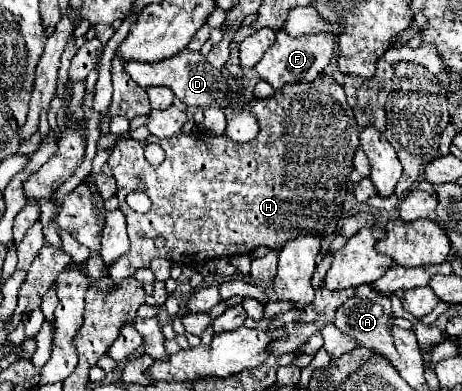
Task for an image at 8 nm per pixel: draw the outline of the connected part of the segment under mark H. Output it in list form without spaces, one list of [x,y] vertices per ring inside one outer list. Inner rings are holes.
[[[320,75],[310,83],[284,85],[274,93],[274,97],[252,99],[246,105],[256,115],[260,125],[258,137],[248,143],[236,143],[226,133],[210,135],[204,129],[196,129],[190,135],[176,133],[168,139],[150,135],[146,141],[136,141],[128,137],[112,147],[108,165],[112,167],[112,175],[118,183],[116,197],[122,213],[126,215],[130,237],[130,249],[108,265],[108,275],[114,283],[132,277],[140,267],[148,267],[154,257],[162,257],[178,265],[200,265],[206,259],[216,259],[222,255],[232,257],[250,253],[260,245],[278,249],[286,241],[300,235],[328,237],[336,233],[350,173],[354,171],[354,151],[360,141],[360,127],[354,119],[352,107],[346,101],[342,85],[334,77]],[[148,141],[154,141],[164,149],[166,159],[162,165],[150,165],[144,159],[144,145]],[[130,191],[144,191],[152,199],[148,213],[136,213],[128,207],[126,195]],[[156,235],[166,239],[164,249],[154,249],[152,241]]]

